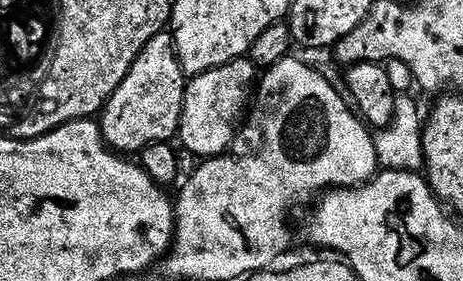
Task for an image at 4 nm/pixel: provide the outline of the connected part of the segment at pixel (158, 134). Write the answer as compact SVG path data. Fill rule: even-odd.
M160 32L151 39L141 55L141 62L147 65L151 90L163 97L161 101L158 102L151 96L143 98L135 92L131 93L133 88L129 82L116 89L118 92L115 98L106 104L99 116L100 130L110 149L116 151L119 148L143 148L151 143L167 144L178 135L183 93L187 91L189 78L188 75L183 75L183 66L175 52L177 53L177 46L172 35Z

